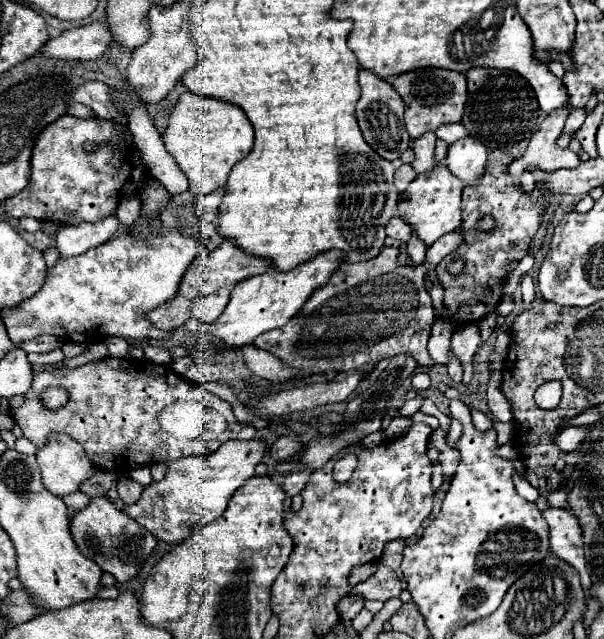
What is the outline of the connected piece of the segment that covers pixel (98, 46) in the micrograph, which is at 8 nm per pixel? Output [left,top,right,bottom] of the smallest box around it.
[41,22,111,60]

